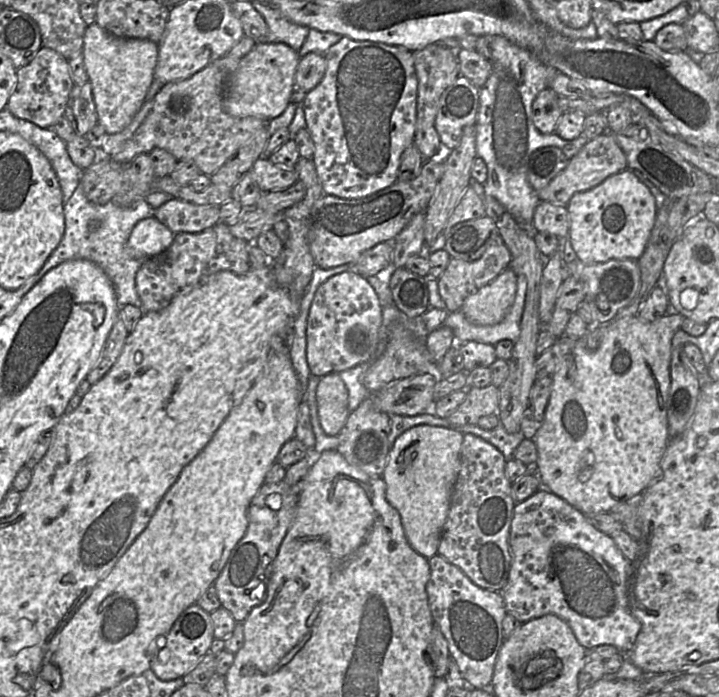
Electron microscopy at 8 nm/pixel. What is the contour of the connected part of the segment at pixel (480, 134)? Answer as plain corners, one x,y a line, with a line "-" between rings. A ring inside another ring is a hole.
490,36
490,51
492,71
486,83
479,89
479,111
475,123
476,153
487,167
487,179
483,189
486,194
493,196
506,208
523,230
533,230
533,216
540,199
527,178
528,163
532,153
540,148
554,146
558,147
569,160
588,140
582,136
573,140
564,140
554,132
542,134
533,124
532,104
538,93
547,88
557,76
559,73
557,69
544,64
535,54
513,44
504,36

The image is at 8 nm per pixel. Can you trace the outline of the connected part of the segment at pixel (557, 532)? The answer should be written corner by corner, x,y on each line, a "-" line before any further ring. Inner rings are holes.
540,488
531,497
523,502
516,503
510,528
509,545
512,554
512,565
506,586
500,591
503,596
505,608
508,614
515,617
521,623
547,614
554,614
563,619
571,627
578,642
587,650
600,645
612,645
623,655
627,655
633,648
636,637
641,629
641,624
632,615
627,597
627,585
630,577
630,561
628,561
618,549
613,539
597,530
586,516
567,501
550,492
546,488

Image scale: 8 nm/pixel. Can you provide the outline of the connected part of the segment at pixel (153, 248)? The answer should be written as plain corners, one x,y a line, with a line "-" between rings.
155,217
140,220
133,228
127,248
135,256
153,257
168,249
175,234

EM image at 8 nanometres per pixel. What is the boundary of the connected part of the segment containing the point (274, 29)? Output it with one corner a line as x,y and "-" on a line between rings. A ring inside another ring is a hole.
258,1
251,3
268,26
267,43
281,42
298,52
310,29
293,23
271,5

